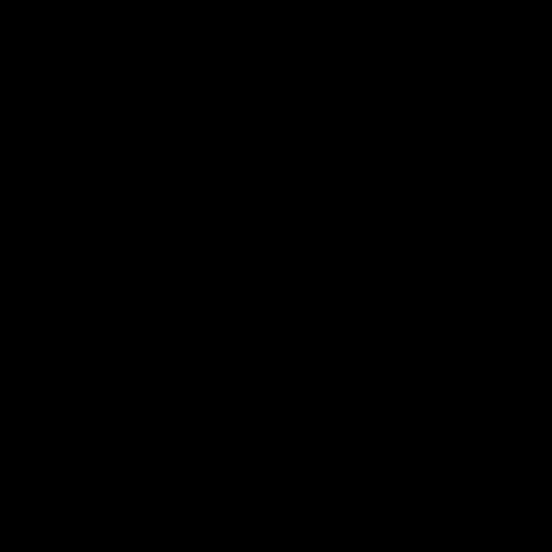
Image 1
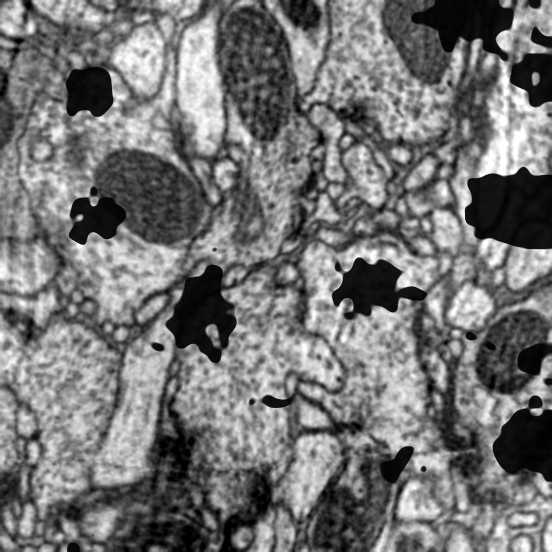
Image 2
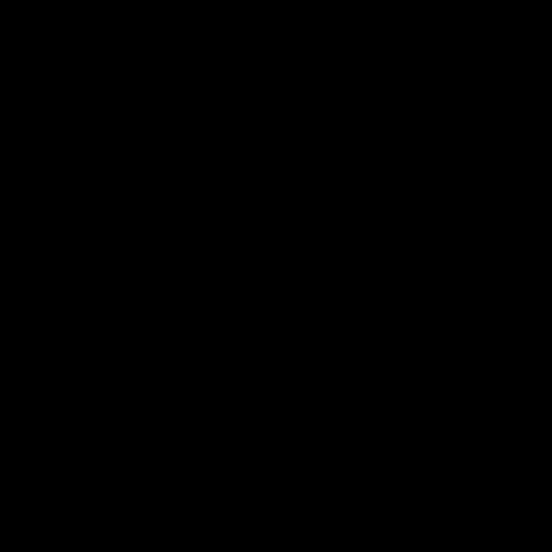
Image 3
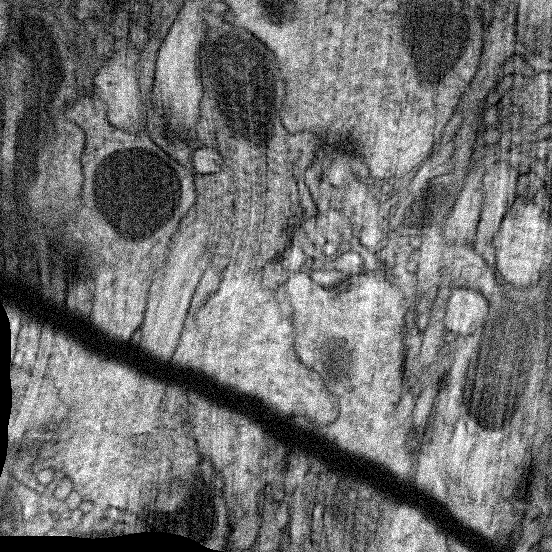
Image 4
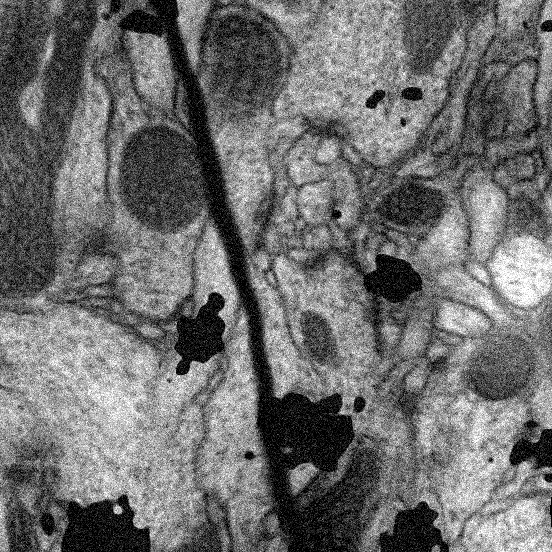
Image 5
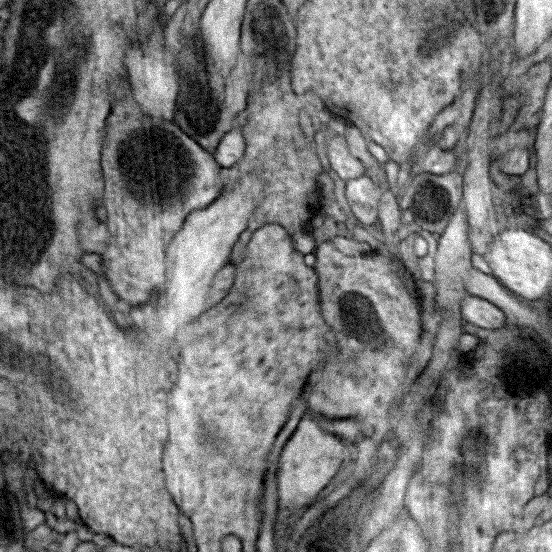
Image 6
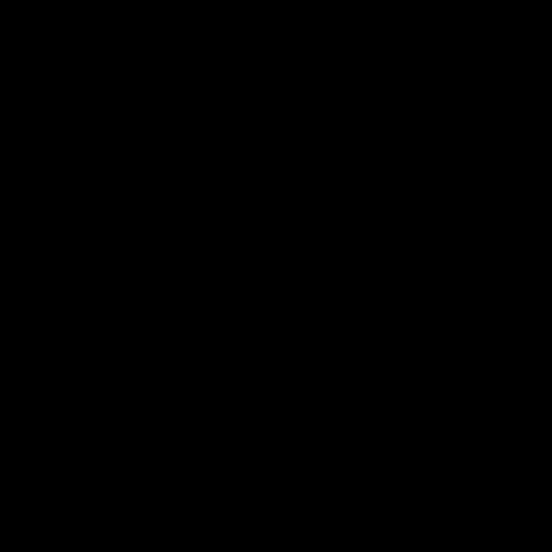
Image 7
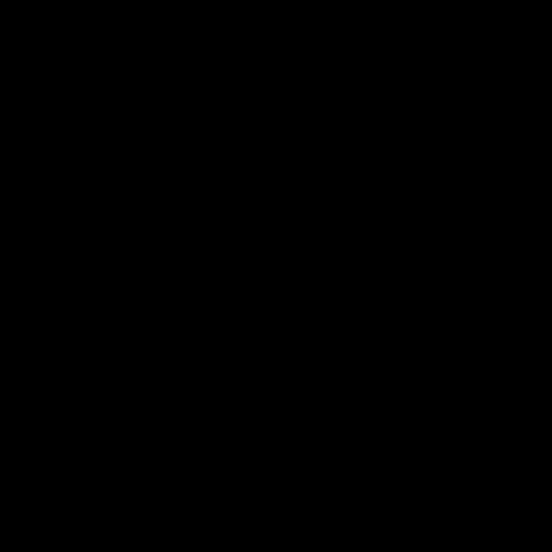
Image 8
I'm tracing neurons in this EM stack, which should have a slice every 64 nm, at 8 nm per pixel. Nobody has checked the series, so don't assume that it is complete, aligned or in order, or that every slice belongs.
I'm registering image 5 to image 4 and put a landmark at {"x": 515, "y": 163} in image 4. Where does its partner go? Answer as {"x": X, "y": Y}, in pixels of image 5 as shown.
{"x": 504, "y": 184}

